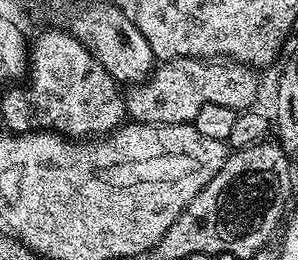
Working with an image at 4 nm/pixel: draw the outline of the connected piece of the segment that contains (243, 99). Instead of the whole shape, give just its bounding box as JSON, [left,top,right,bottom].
[124,57,260,125]

